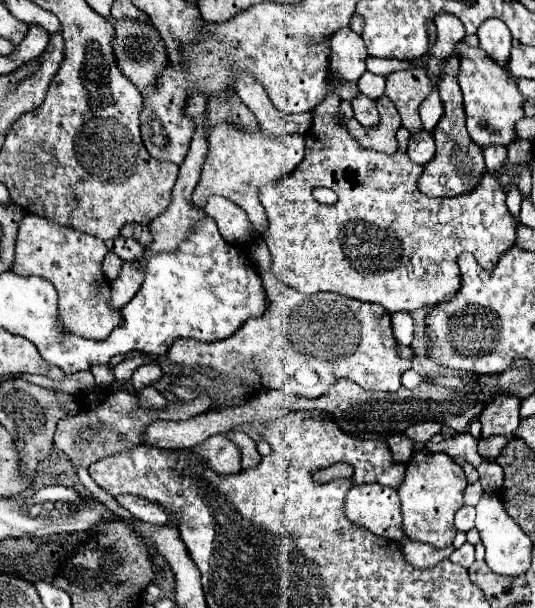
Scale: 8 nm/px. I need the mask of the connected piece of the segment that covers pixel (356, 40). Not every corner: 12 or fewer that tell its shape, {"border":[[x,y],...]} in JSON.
{"border":[[352,28],[330,40],[330,64],[342,80],[366,72],[366,44]]}

